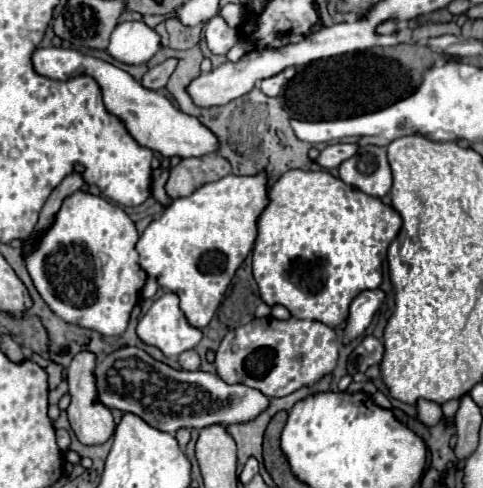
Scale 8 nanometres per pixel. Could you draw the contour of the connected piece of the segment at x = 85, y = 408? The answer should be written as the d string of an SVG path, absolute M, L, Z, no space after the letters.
M81 351L73 357L69 369L67 369L67 381L69 381L69 395L71 395L71 405L67 409L71 429L75 431L77 439L83 445L101 445L105 443L113 431L115 431L115 421L111 415L111 409L107 409L99 399L97 399L97 379L95 379L95 365L97 365L97 355L91 351Z

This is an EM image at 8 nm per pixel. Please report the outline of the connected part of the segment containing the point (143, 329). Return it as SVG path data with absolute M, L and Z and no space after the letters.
M163 293L153 301L137 325L137 335L143 343L159 347L167 357L193 349L203 337L201 329L189 325L175 293Z

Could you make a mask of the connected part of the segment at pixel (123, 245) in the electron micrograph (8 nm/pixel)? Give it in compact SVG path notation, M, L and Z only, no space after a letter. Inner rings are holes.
M77 191L63 201L47 231L31 241L33 249L25 253L27 271L55 315L101 335L121 335L147 281L135 251L137 239L135 223L121 207L87 191ZM97 253L105 253L109 261L101 263Z

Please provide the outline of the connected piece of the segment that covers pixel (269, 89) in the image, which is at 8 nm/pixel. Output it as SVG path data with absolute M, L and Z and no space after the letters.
M290 67L281 71L279 75L273 75L273 77L267 77L267 79L263 79L261 83L259 83L259 87L261 87L261 91L265 93L265 95L269 95L269 97L275 97L275 95L281 95L284 87L288 83L290 79L292 79L297 73L299 67Z

